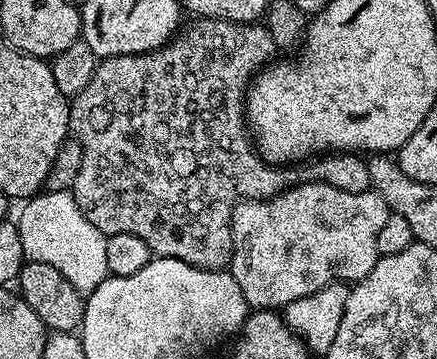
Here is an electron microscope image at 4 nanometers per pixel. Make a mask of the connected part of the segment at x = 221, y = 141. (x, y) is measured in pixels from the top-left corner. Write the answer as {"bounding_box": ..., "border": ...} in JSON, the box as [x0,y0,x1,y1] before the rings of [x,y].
{"bounding_box":[69,17,371,271],"border":[[[197,17],[189,22],[186,22],[177,34],[159,49],[142,55],[111,55],[102,58],[95,69],[95,77],[91,77],[87,89],[83,89],[83,93],[72,96],[69,104],[69,129],[72,138],[77,139],[83,149],[83,169],[79,169],[79,177],[71,190],[79,209],[83,209],[83,217],[87,217],[87,221],[91,221],[91,225],[95,225],[95,229],[102,231],[106,237],[115,233],[135,233],[135,237],[143,237],[143,241],[147,241],[154,256],[163,259],[178,259],[187,265],[195,265],[208,271],[220,271],[228,268],[233,258],[231,221],[233,220],[233,208],[238,203],[246,199],[270,199],[280,191],[284,191],[286,187],[298,183],[322,183],[323,185],[335,185],[335,189],[343,189],[343,193],[363,193],[371,188],[371,173],[367,173],[365,159],[357,153],[325,153],[298,166],[297,172],[281,165],[266,163],[261,158],[261,152],[257,150],[251,138],[250,128],[247,126],[245,96],[254,75],[276,56],[273,54],[278,54],[277,42],[271,37],[268,26],[261,21],[232,23],[226,19]]]}

